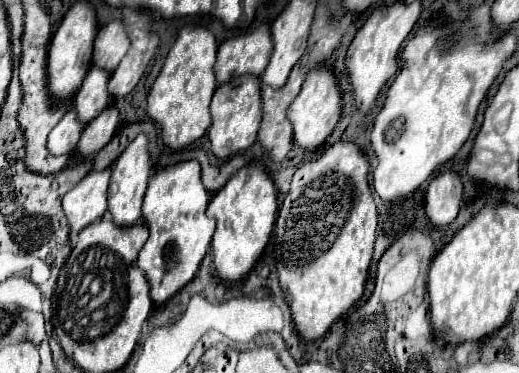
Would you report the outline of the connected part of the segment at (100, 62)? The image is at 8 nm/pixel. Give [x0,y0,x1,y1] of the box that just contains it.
[91,21,129,73]

